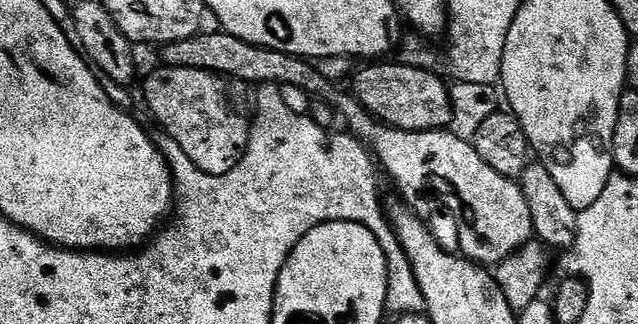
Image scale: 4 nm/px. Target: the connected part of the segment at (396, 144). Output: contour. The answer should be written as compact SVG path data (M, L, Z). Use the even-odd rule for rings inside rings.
M199 32L187 40L164 43L160 61L166 66L175 68L199 68L212 74L220 74L226 79L234 78L237 82L257 82L256 84L276 84L278 87L294 85L303 92L312 95L314 99L331 104L337 109L341 121L347 127L348 133L357 138L371 151L380 169L389 173L391 181L397 185L399 193L405 197L410 211L422 220L430 220L437 214L437 210L449 209L457 221L457 242L460 253L468 261L478 263L486 268L496 268L501 262L516 253L521 246L527 244L534 237L533 217L531 208L523 196L520 185L516 181L503 177L490 164L485 164L482 157L473 147L468 138L460 138L452 129L428 130L427 132L407 132L397 130L386 122L381 122L374 114L363 108L363 104L352 93L341 91L340 85L328 82L316 65L310 59L296 58L294 54L284 54L266 46L252 46L247 40L239 40L239 36L231 36L224 32L205 34Z

